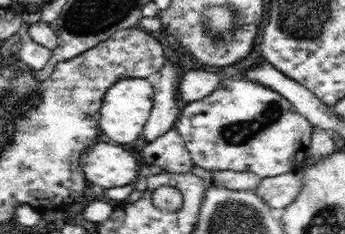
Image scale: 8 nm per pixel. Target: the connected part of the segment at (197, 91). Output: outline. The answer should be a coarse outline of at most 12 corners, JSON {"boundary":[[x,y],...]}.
{"boundary":[[191,70],[178,80],[186,104],[212,94],[218,74]]}

